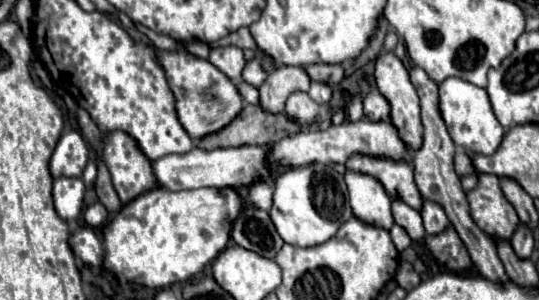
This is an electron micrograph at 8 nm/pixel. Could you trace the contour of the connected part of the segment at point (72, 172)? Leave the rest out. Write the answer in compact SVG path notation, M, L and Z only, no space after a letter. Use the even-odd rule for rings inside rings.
M78 131L64 133L50 159L50 175L58 177L82 177L88 163L88 143Z

